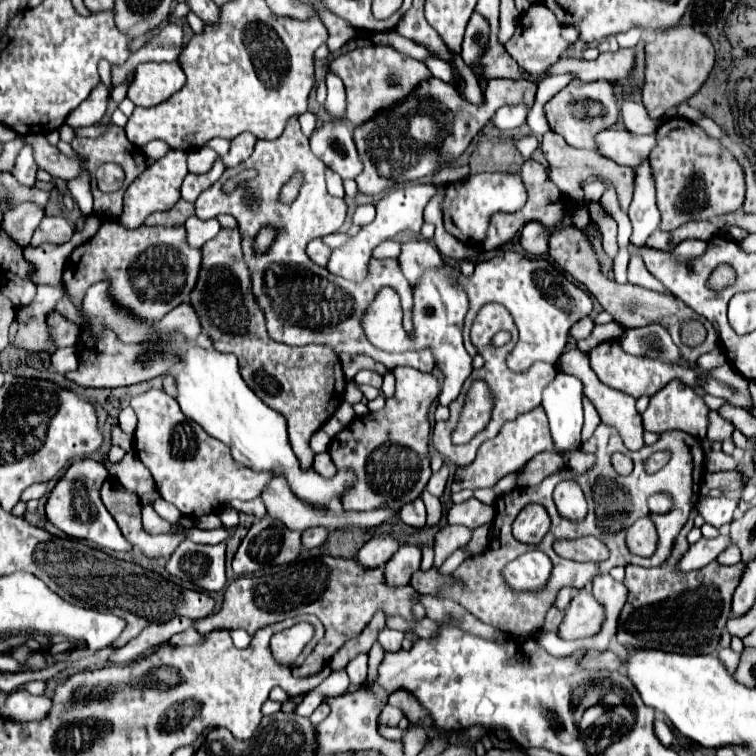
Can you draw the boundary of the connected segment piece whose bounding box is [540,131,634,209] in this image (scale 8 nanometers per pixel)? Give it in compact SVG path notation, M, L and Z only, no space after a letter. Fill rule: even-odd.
M548 131L542 139L542 151L550 163L550 171L548 171L548 177L550 181L556 183L556 187L566 195L577 202L583 201L583 190L580 185L586 177L590 175L600 175L604 179L610 179L616 189L618 189L618 201L620 201L620 207L622 209L628 209L630 201L632 201L632 195L634 195L634 169L630 167L620 167L618 163L610 161L610 159L604 159L602 155L596 155L594 151L586 151L586 149L574 149L570 145L564 143L564 139L554 133L554 131Z

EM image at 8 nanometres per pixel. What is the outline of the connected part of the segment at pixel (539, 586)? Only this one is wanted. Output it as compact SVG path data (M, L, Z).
M544 553L520 555L502 571L506 583L516 591L542 591L552 575L552 563Z

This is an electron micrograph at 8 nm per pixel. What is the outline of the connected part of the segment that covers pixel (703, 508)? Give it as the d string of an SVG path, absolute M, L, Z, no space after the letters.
M722 493L720 497L700 497L696 509L704 517L706 523L720 529L722 525L728 525L732 521L732 513L734 513L736 505L738 505L738 501L734 497Z

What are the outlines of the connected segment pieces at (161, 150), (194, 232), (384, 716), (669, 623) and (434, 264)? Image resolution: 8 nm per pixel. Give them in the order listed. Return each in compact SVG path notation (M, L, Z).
M150 141L150 143L146 143L146 145L142 147L142 151L146 153L146 157L152 159L152 161L158 161L168 149L170 149L170 147L168 147L164 141Z
M196 215L190 217L184 225L186 225L188 239L190 239L192 247L202 247L206 241L214 239L220 233L220 229L222 229L218 219L206 219L204 221L204 219L198 219Z
M386 705L380 713L380 721L384 725L390 725L390 727L396 727L398 721L404 717L404 713L398 709L398 707L392 707L392 705Z
M696 509L690 513L690 523L678 535L678 547L674 547L674 555L662 565L654 569L644 569L636 565L626 567L624 585L628 587L628 599L618 617L618 641L630 649L662 649L668 653L714 653L718 649L720 633L726 627L732 593L738 587L738 579L742 575L742 565L720 565L718 561L708 563L698 571L682 573L678 571L678 559L682 559L688 551L686 533L690 525L694 525Z
M430 241L404 243L398 263L402 267L404 277L410 281L412 287L418 285L424 269L442 269L444 265L438 249Z

